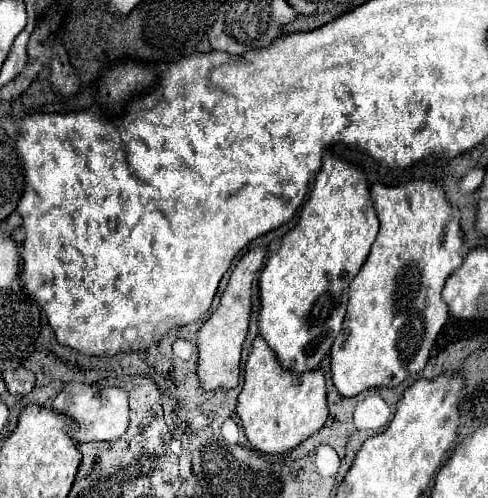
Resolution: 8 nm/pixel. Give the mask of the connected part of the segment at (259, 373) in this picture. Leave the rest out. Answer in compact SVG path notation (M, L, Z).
M257 336L245 364L245 382L237 400L237 414L241 416L247 440L255 450L265 454L285 454L293 450L325 426L329 414L325 394L325 372L321 368L311 372L287 370L275 360L275 352L271 352L263 336Z

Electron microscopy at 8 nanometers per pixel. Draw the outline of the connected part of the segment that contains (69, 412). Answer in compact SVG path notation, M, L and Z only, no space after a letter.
M67 384L57 398L53 400L51 408L73 422L71 436L77 442L91 442L91 440L117 440L129 424L129 398L123 388L97 388L89 384Z

